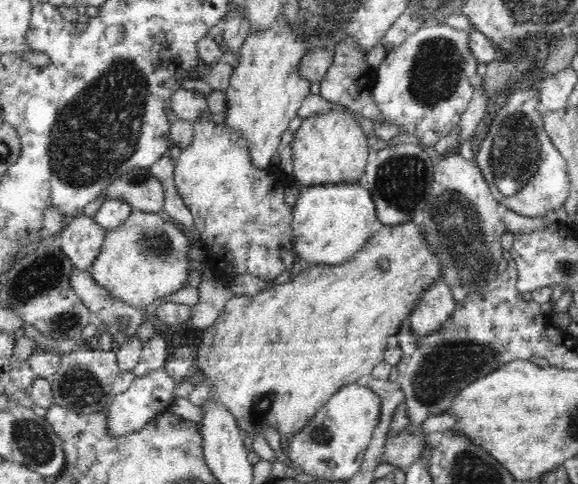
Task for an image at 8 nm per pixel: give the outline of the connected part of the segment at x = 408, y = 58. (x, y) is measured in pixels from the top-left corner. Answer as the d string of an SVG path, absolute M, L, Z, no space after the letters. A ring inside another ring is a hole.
M445 23L424 25L417 33L413 33L391 50L380 63L373 96L387 121L399 125L402 138L415 139L421 146L431 150L433 145L449 135L460 123L473 92L482 83L482 77L477 74L478 61L468 44L469 36L470 31L455 29Z

